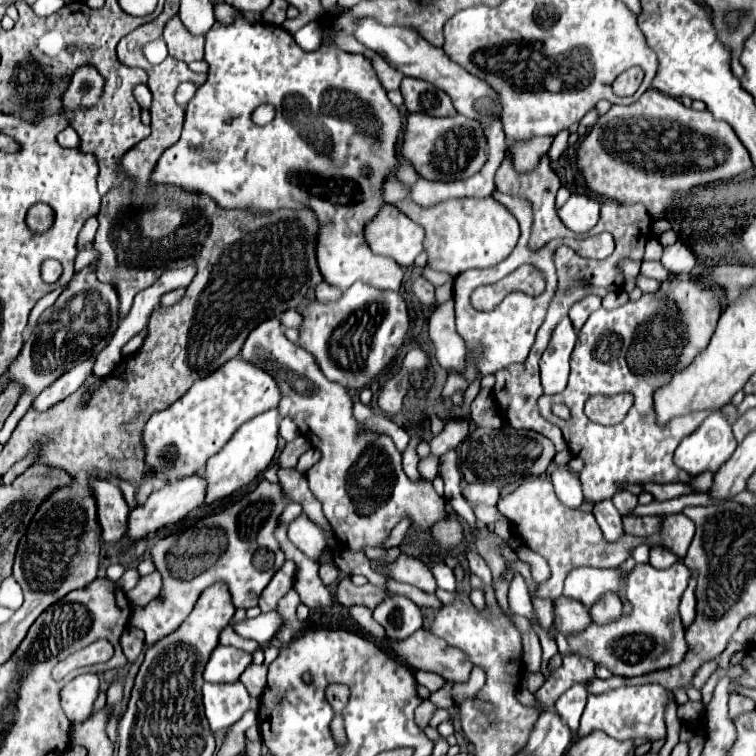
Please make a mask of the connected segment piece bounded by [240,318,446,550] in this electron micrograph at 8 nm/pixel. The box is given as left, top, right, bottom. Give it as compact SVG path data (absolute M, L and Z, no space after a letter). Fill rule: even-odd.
M268 318L256 326L246 338L240 356L264 366L276 378L282 390L280 416L292 416L300 434L322 452L322 458L306 472L306 478L312 494L322 504L328 524L344 546L362 550L362 546L382 544L402 516L412 518L414 530L424 530L444 518L446 502L436 494L432 482L408 480L402 470L402 454L392 438L360 426L352 414L354 404L348 390L330 382L320 372L316 358L286 338L278 318Z

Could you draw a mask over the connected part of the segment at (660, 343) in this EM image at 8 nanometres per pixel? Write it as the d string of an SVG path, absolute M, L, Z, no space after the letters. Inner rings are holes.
M690 272L688 274L670 274L656 292L642 294L636 302L628 302L616 310L600 308L594 314L590 314L590 318L578 332L578 342L576 342L576 348L570 358L572 372L570 372L566 390L560 394L554 394L554 396L544 394L540 398L540 410L544 412L544 418L548 418L552 424L556 424L562 430L570 454L584 462L584 468L580 472L580 482L582 482L582 492L584 492L586 504L594 506L602 500L610 500L614 494L622 492L624 486L628 486L628 484L648 484L648 482L690 484L692 482L694 476L684 472L682 468L678 468L674 464L672 456L674 456L674 450L680 444L680 440L684 436L692 434L700 426L700 422L704 422L716 410L698 410L698 412L692 412L686 416L672 418L666 424L660 424L660 422L656 422L656 416L654 416L656 414L654 412L654 392L658 388L666 386L672 380L674 372L688 368L690 362L708 346L720 314L722 314L722 290L716 284L712 284L708 278L690 274ZM598 392L604 392L604 394L630 392L634 396L634 404L620 424L602 426L602 424L592 422L584 414L586 400ZM556 402L566 404L570 408L570 412L572 412L570 420L562 420L552 414L552 404L556 404Z

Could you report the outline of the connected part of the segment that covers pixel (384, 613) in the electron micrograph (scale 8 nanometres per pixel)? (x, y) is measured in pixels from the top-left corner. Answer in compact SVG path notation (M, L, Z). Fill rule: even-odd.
M404 596L386 598L380 606L376 606L374 620L386 630L390 640L404 640L424 624L420 608Z

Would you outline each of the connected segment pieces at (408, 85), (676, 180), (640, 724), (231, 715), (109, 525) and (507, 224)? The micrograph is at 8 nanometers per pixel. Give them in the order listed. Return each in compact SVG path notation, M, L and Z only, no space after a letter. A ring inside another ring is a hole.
M404 78L400 84L400 90L408 112L424 112L432 116L456 114L450 102L450 96L430 82L424 82L418 78Z
M648 88L634 104L612 106L604 116L600 116L578 150L578 166L592 192L616 198L622 204L640 202L652 216L658 216L672 206L670 194L678 190L690 190L714 180L738 176L752 168L752 160L728 122L714 120L708 110L696 112L692 108L686 108L680 100Z
M642 684L642 686L624 686L616 688L604 694L588 694L588 702L582 714L580 730L578 736L590 734L592 730L602 730L610 734L616 740L636 740L636 738L650 738L650 740L660 740L666 736L666 722L664 722L664 712L666 706L674 700L668 690L664 690L658 684Z
M242 682L232 684L204 684L202 700L210 730L222 730L236 724L248 710L258 712L260 700L250 696Z
M92 482L92 490L100 504L100 526L104 528L102 540L106 544L120 542L128 532L128 516L130 508L116 484L110 482Z
M492 196L488 198L450 198L434 206L418 206L416 202L404 200L398 206L400 212L408 212L414 222L418 222L424 232L432 236L424 238L424 250L428 252L428 266L452 276L470 268L488 268L502 262L516 246L520 236L520 226L512 212L502 206Z

